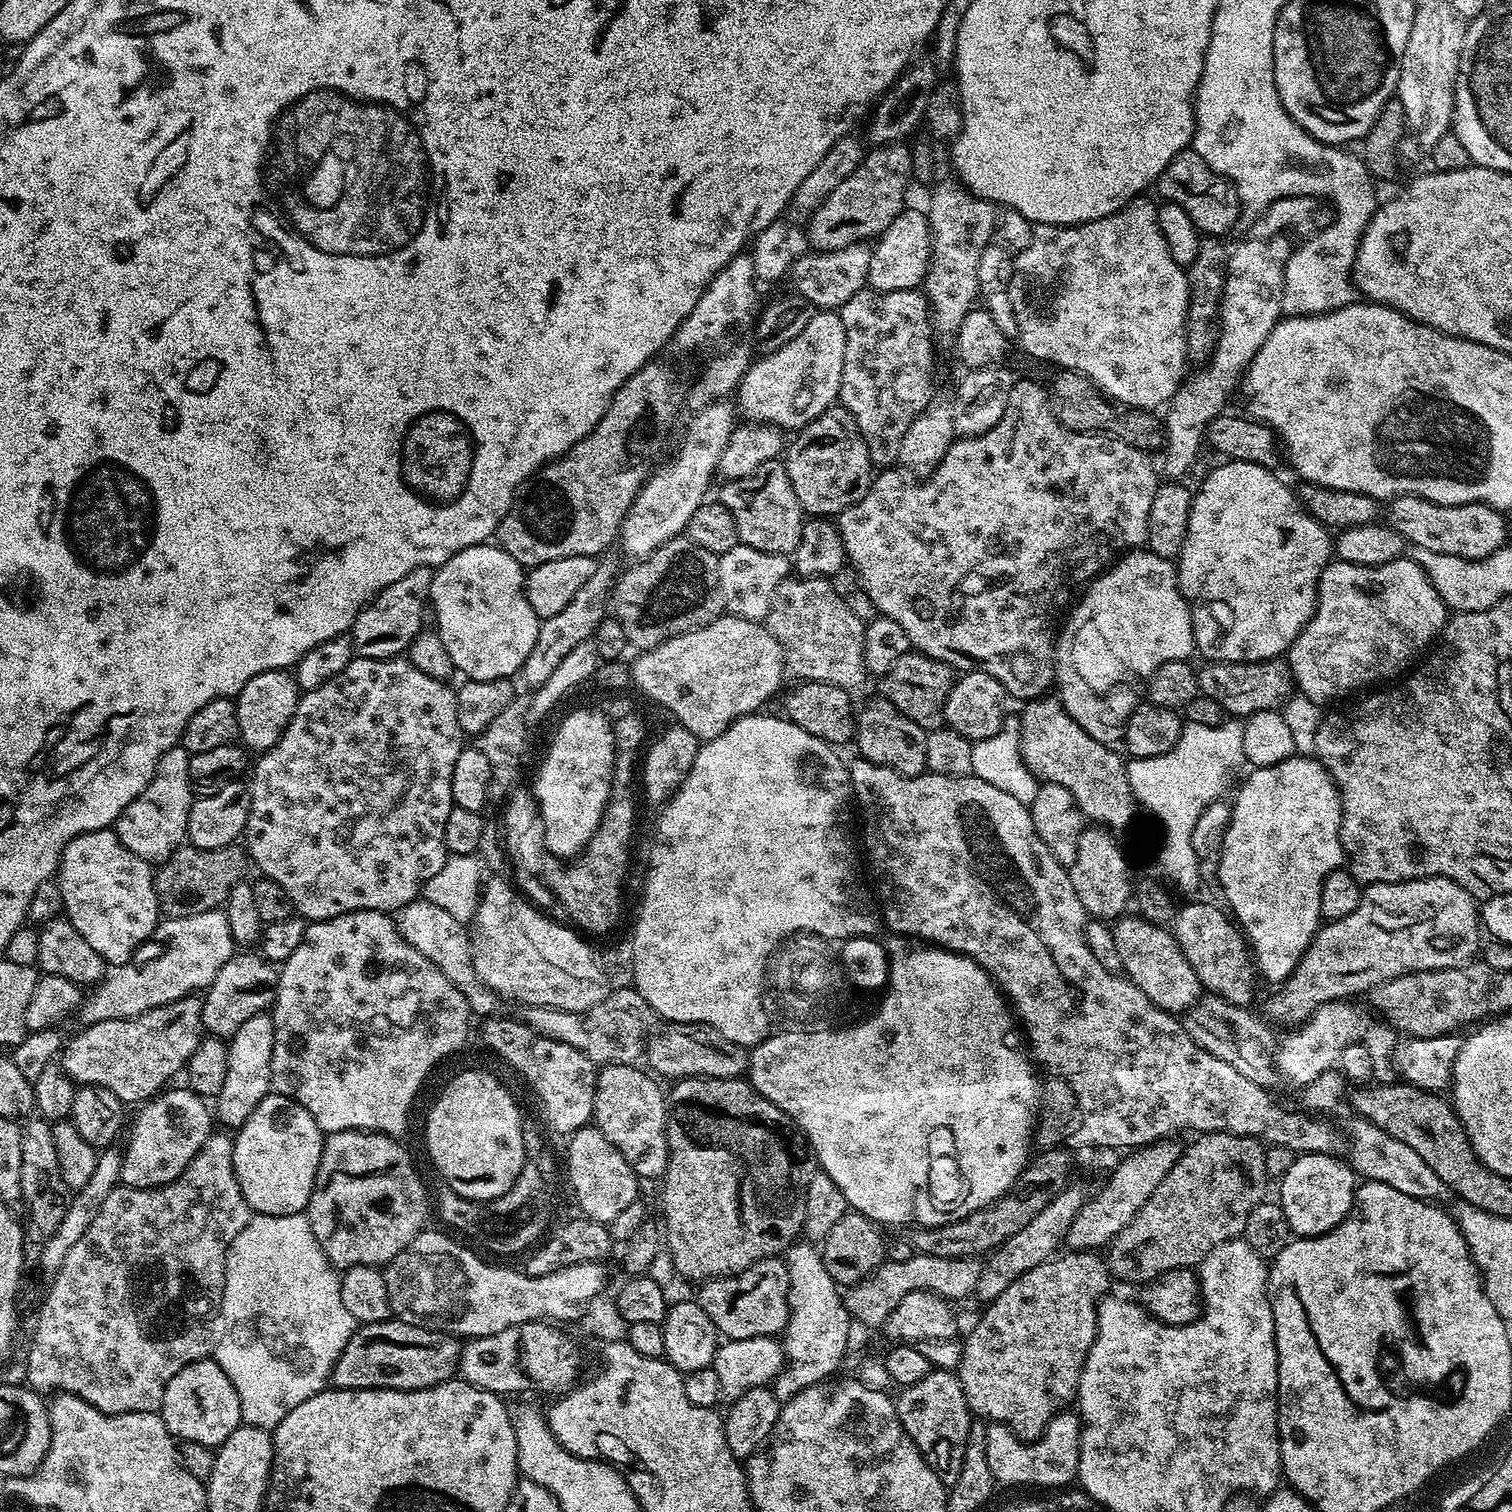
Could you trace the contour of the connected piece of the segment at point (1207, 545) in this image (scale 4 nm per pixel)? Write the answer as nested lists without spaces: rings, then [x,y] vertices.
[[[1228,460],[1220,462],[1216,469],[1195,489],[1190,510],[1190,522],[1186,530],[1184,545],[1178,557],[1178,579],[1180,592],[1188,601],[1188,609],[1192,611],[1192,633],[1196,639],[1195,651],[1201,652],[1208,662],[1218,664],[1253,664],[1259,660],[1275,660],[1283,657],[1298,634],[1310,622],[1316,613],[1316,594],[1320,591],[1320,575],[1334,556],[1334,540],[1329,529],[1318,521],[1300,505],[1297,493],[1292,492],[1279,480],[1275,471],[1263,468],[1250,462]]]

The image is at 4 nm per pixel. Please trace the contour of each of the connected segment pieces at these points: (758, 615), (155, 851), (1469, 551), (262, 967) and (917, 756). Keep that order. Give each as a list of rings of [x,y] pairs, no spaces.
[[[738,543],[730,550],[719,553],[716,569],[725,609],[743,620],[764,622],[768,619],[774,590],[778,590],[783,580],[789,579],[790,560],[788,556],[766,554],[762,550],[754,550],[750,546]]]
[[[179,746],[166,750],[158,758],[152,781],[120,812],[114,831],[117,838],[138,858],[150,866],[159,866],[171,858],[185,843],[188,834],[188,819],[194,793],[190,786],[190,754]]]
[[[1397,496],[1386,508],[1386,522],[1398,534],[1404,536],[1409,545],[1426,550],[1434,550],[1438,554],[1450,554],[1463,560],[1481,560],[1498,549],[1505,547],[1508,536],[1508,524],[1504,521],[1505,513],[1488,504],[1439,504],[1421,496]]]
[[[240,950],[218,970],[218,978],[203,993],[200,1022],[209,1036],[231,1038],[249,1019],[267,1013],[276,999],[277,969],[252,950]]]
[[[875,698],[864,709],[859,709],[856,717],[854,745],[863,759],[874,762],[883,768],[894,770],[903,776],[922,776],[927,769],[926,742],[929,733],[918,722],[910,722],[898,706],[889,700]]]

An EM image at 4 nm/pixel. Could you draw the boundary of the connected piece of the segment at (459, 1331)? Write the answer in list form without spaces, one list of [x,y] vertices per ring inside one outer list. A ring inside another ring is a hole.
[[[421,1230],[383,1269],[387,1297],[391,1300],[393,1315],[408,1325],[437,1332],[448,1332],[460,1338],[494,1335],[510,1326],[534,1321],[576,1322],[583,1321],[589,1308],[588,1302],[607,1289],[608,1272],[601,1261],[574,1263],[554,1270],[551,1274],[530,1275],[525,1271],[490,1264],[456,1240],[440,1232]]]

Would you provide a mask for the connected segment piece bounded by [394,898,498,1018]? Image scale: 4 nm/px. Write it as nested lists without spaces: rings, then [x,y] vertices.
[[[423,898],[411,900],[407,906],[395,913],[394,919],[402,938],[406,938],[406,942],[410,942],[410,946],[414,946],[418,954],[430,958],[430,962],[434,962],[434,966],[438,966],[438,970],[442,970],[442,974],[446,974],[446,978],[454,982],[454,986],[464,995],[469,1009],[475,1015],[477,1012],[480,1018],[488,1018],[495,1013],[492,1011],[496,1008],[498,997],[476,977],[472,965],[472,942],[465,921],[446,914],[442,906],[434,906],[434,902]]]

